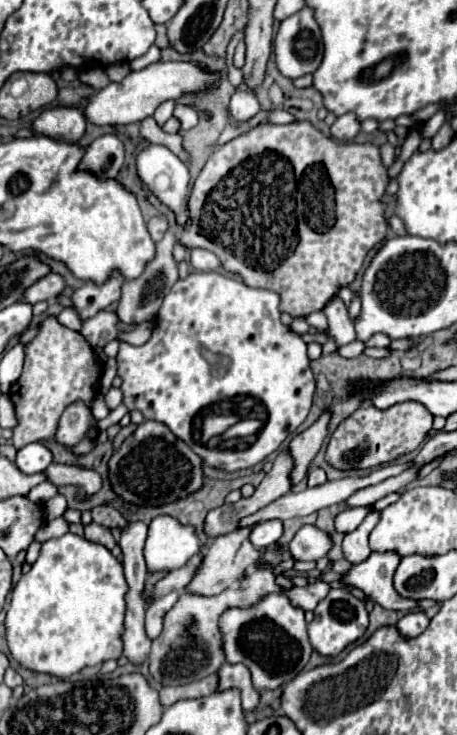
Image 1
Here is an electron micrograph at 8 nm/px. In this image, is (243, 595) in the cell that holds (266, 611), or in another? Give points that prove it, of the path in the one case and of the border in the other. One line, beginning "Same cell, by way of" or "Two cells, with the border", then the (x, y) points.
Two cells, with the border (223, 614), (231, 608), (252, 608), (260, 604), (261, 600), (264, 600), (272, 593), (285, 595), (286, 599), (289, 599), (291, 606), (293, 606)

